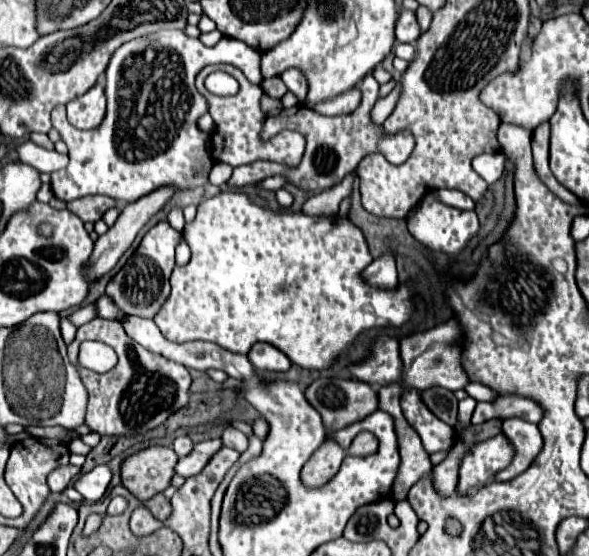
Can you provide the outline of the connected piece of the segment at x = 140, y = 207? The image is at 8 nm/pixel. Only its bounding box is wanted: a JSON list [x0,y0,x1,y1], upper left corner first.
[86,186,176,278]

